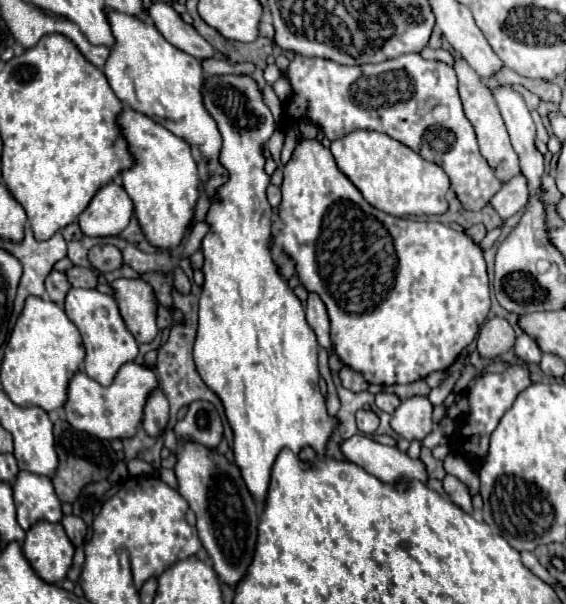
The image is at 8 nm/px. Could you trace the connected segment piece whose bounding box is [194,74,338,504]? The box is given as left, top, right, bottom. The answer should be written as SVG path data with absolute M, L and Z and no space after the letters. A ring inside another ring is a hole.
M206 76L202 94L208 112L214 116L220 128L220 162L228 170L230 178L224 186L216 190L214 202L206 218L210 230L202 240L204 286L200 296L194 360L204 384L208 384L208 388L212 388L212 392L222 400L226 418L234 434L232 452L236 466L240 468L252 498L262 504L268 494L270 472L280 450L290 448L292 452L300 454L304 448L312 448L320 458L326 456L332 432L334 428L338 428L338 418L328 414L326 398L318 388L320 372L316 336L306 324L300 300L280 278L278 268L270 256L272 206L266 200L270 176L264 172L266 158L262 156L262 146L276 130L274 116L262 102L262 94L250 76Z

